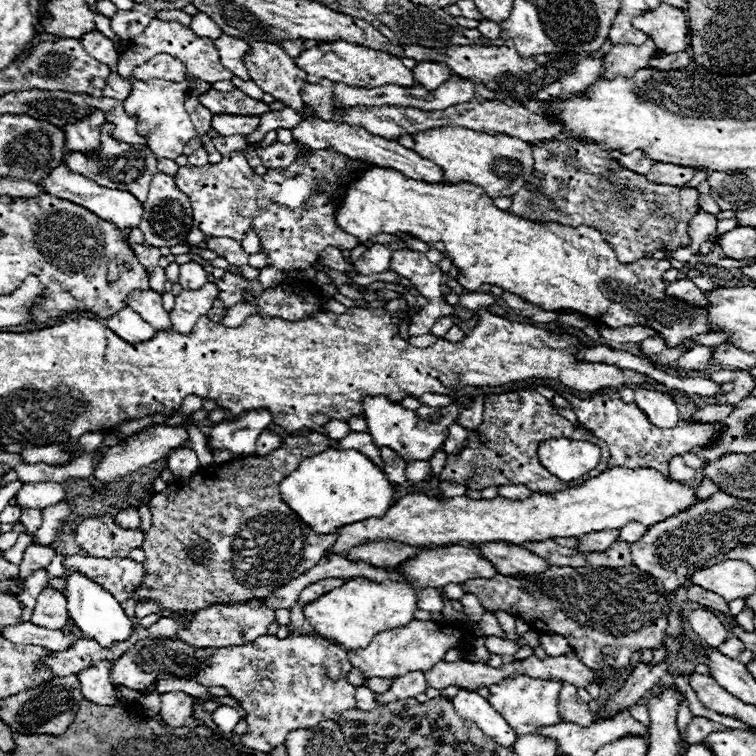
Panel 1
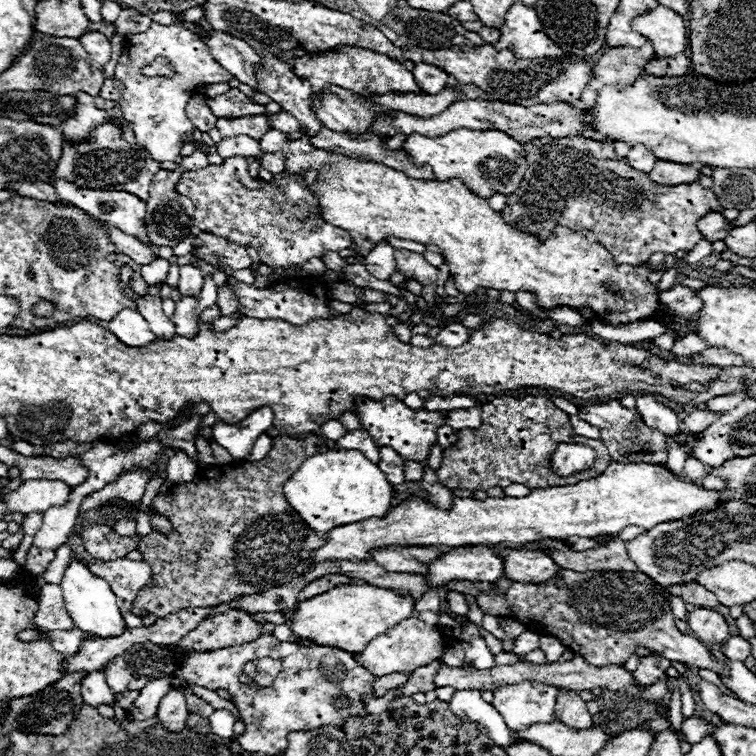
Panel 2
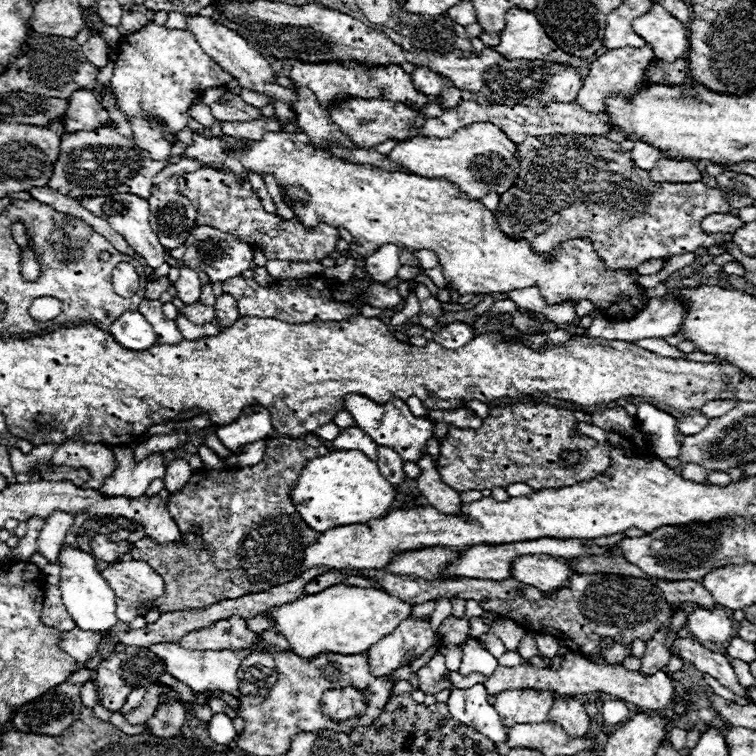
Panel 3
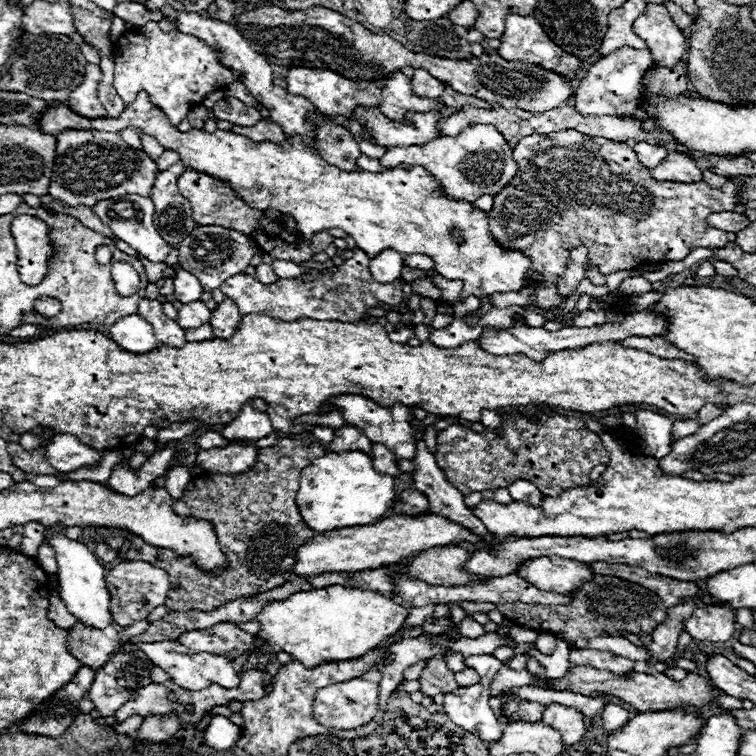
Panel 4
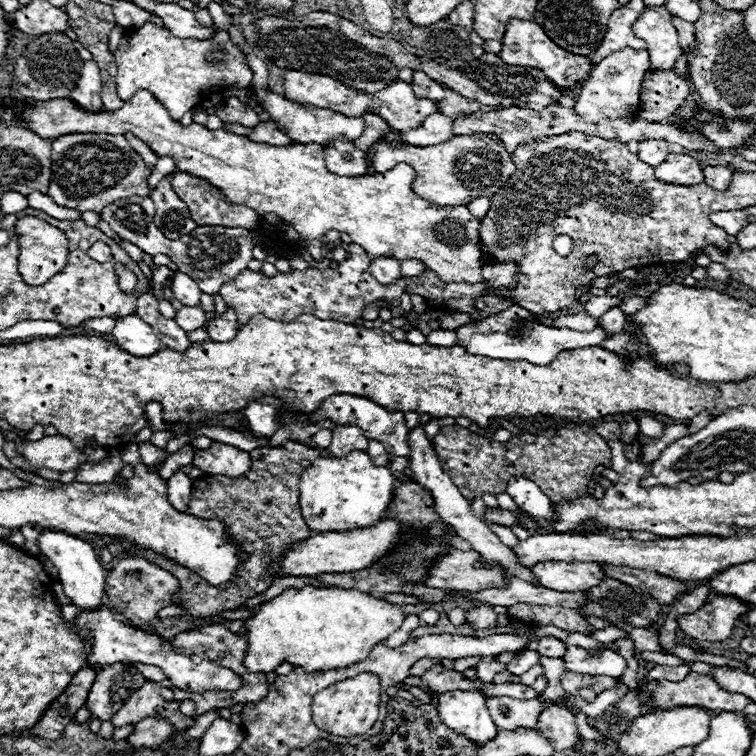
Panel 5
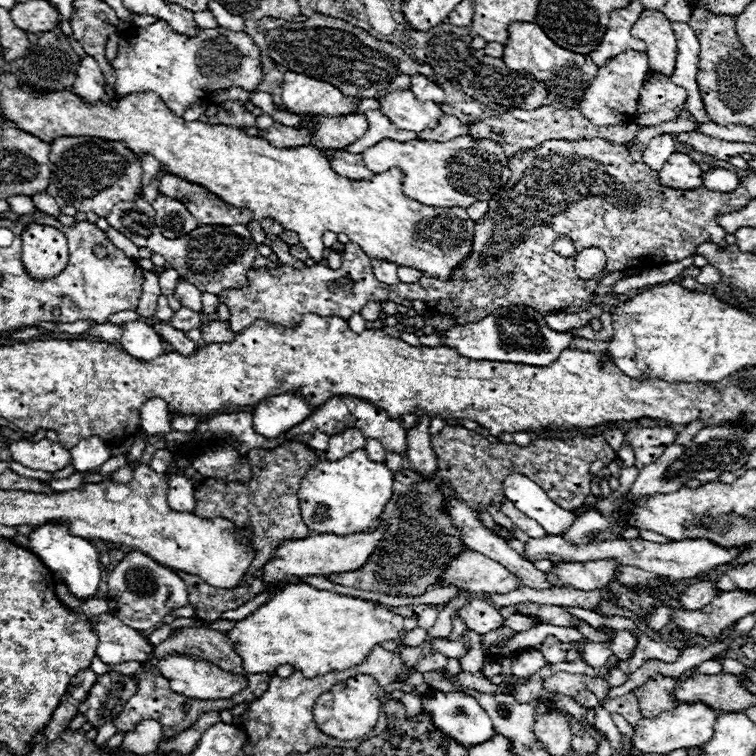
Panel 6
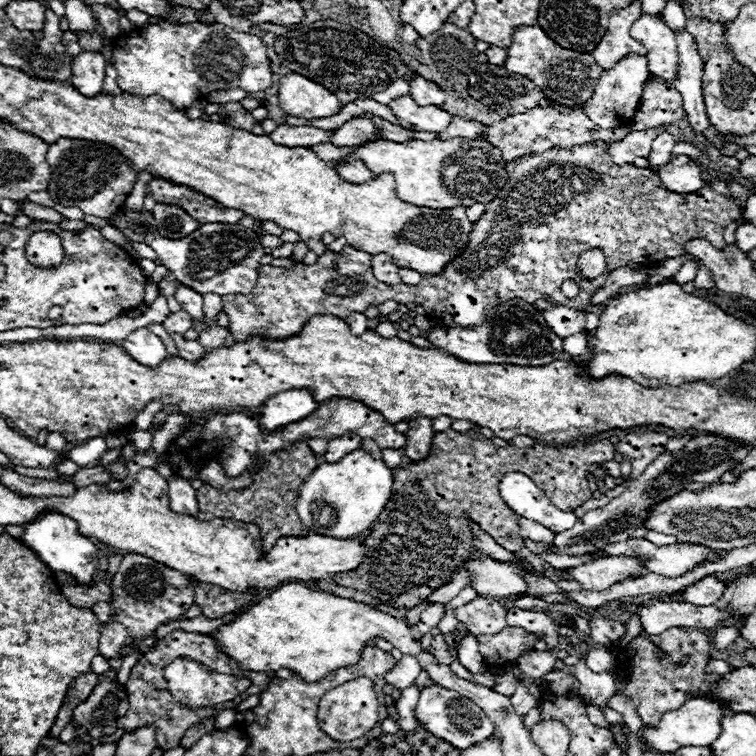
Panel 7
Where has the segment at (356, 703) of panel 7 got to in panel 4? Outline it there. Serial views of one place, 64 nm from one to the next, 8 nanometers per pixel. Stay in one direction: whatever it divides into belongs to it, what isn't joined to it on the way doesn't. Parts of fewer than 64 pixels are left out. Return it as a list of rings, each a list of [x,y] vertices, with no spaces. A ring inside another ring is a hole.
[[[372,666],[362,678],[341,682],[319,690],[314,700],[314,716],[318,716],[318,722],[338,728],[338,730],[352,730],[352,728],[366,724],[377,710],[378,694],[376,692],[378,692],[380,676],[382,676],[380,666]]]

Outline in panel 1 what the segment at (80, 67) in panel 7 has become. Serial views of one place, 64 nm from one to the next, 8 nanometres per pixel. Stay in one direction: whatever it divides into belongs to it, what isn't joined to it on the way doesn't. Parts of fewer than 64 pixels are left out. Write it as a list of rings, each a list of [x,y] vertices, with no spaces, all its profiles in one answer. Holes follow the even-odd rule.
[[[94,112],[88,120],[80,120],[78,124],[68,124],[62,128],[66,132],[66,148],[70,152],[90,154],[100,150],[100,126],[104,124],[102,112]]]

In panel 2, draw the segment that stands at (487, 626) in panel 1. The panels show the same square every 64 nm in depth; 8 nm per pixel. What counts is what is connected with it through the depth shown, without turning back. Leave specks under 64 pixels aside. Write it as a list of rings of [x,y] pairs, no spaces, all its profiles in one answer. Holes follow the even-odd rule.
[[[485,614],[481,623],[481,627],[489,631],[498,639],[504,638],[504,631],[499,624],[499,617]]]

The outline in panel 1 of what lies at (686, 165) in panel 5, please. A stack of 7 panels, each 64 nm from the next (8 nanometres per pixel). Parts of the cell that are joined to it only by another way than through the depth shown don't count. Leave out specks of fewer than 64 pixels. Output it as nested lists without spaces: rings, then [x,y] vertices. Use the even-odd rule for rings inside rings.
[[[656,162],[652,170],[646,174],[646,178],[654,184],[668,184],[668,186],[684,186],[692,176],[696,174],[696,168],[686,168],[686,166],[676,166],[676,164],[666,164],[666,162]]]

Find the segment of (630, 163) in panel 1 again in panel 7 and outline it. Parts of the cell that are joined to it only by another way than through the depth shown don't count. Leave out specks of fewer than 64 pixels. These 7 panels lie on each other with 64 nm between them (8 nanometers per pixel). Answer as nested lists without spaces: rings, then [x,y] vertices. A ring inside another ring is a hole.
[[[662,132],[660,136],[656,136],[656,138],[652,140],[652,150],[650,150],[648,158],[646,158],[646,160],[648,160],[648,166],[650,166],[652,170],[664,168],[666,162],[670,160],[670,156],[672,156],[674,144],[676,144],[676,140],[674,140],[674,136],[668,134],[668,132]]]

